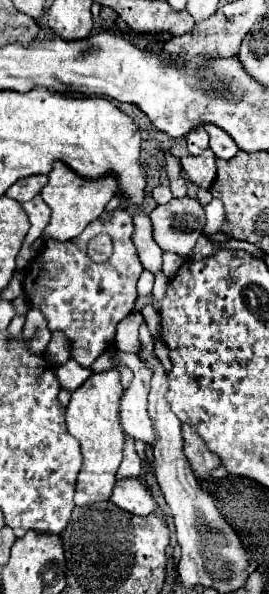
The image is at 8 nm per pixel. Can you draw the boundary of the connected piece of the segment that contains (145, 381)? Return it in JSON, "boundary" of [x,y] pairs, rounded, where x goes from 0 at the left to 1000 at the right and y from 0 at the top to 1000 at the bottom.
{"boundary":[[[442,593],[435,606],[494,623],[494,643],[480,646],[480,653],[457,660],[450,670],[450,717],[502,741],[569,751],[591,741],[546,694],[546,663],[554,663],[569,623],[517,596]]]}

